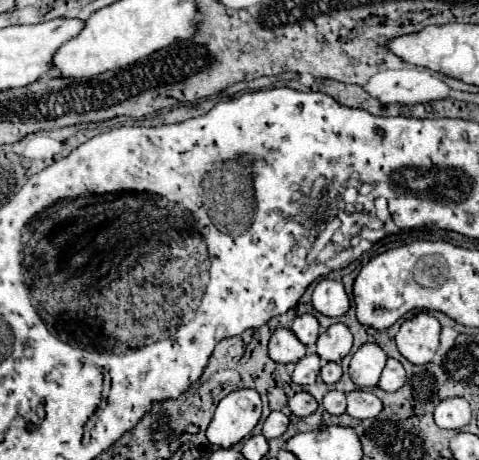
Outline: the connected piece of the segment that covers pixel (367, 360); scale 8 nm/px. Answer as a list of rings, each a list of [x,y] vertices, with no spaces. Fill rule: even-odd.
[[[376,343],[362,345],[350,361],[350,377],[362,389],[372,389],[378,385],[380,373],[386,365],[386,355]]]

